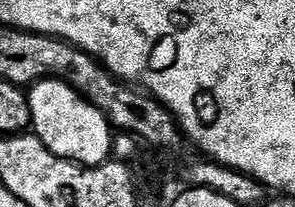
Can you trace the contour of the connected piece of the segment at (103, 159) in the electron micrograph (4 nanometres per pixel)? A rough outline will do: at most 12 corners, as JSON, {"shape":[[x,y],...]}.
{"shape":[[66,82],[28,91],[32,133],[80,166],[110,161],[115,131]]}

